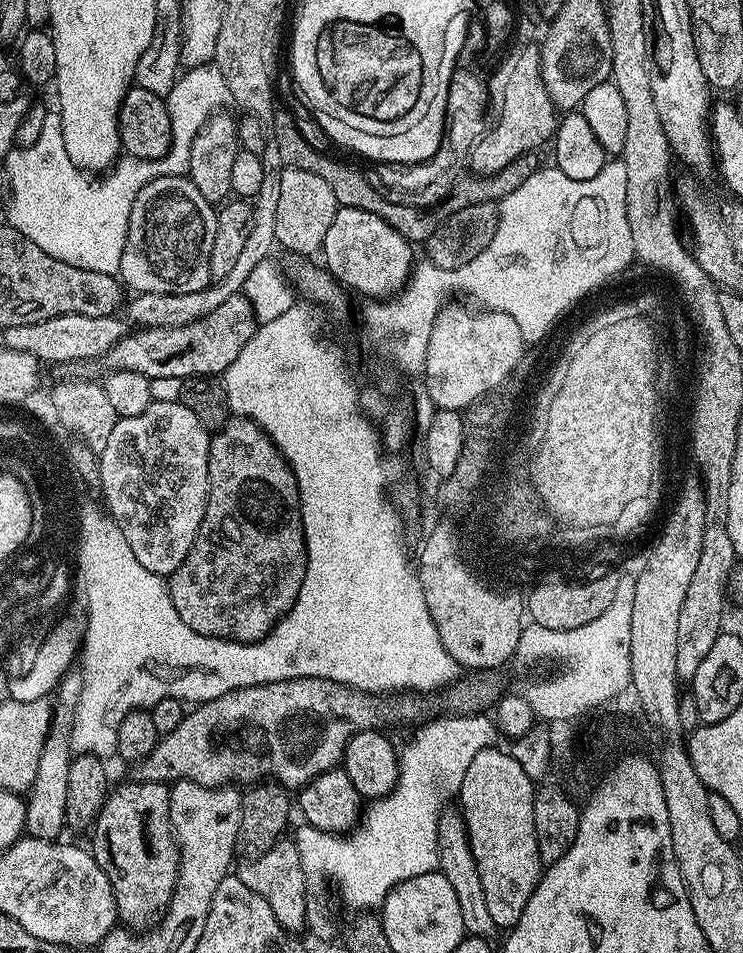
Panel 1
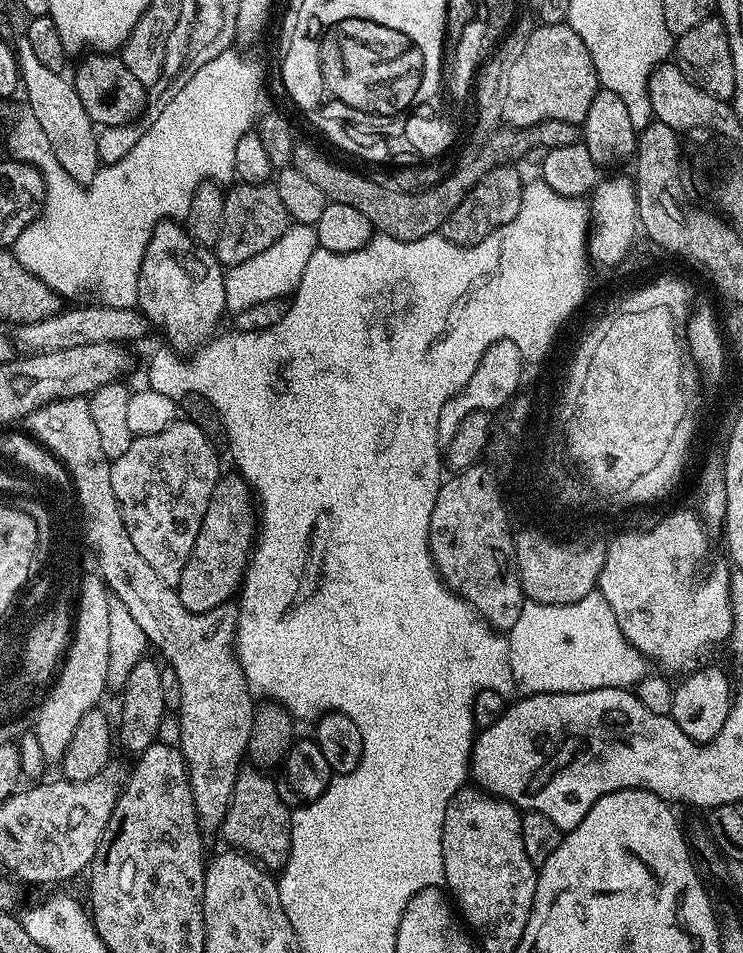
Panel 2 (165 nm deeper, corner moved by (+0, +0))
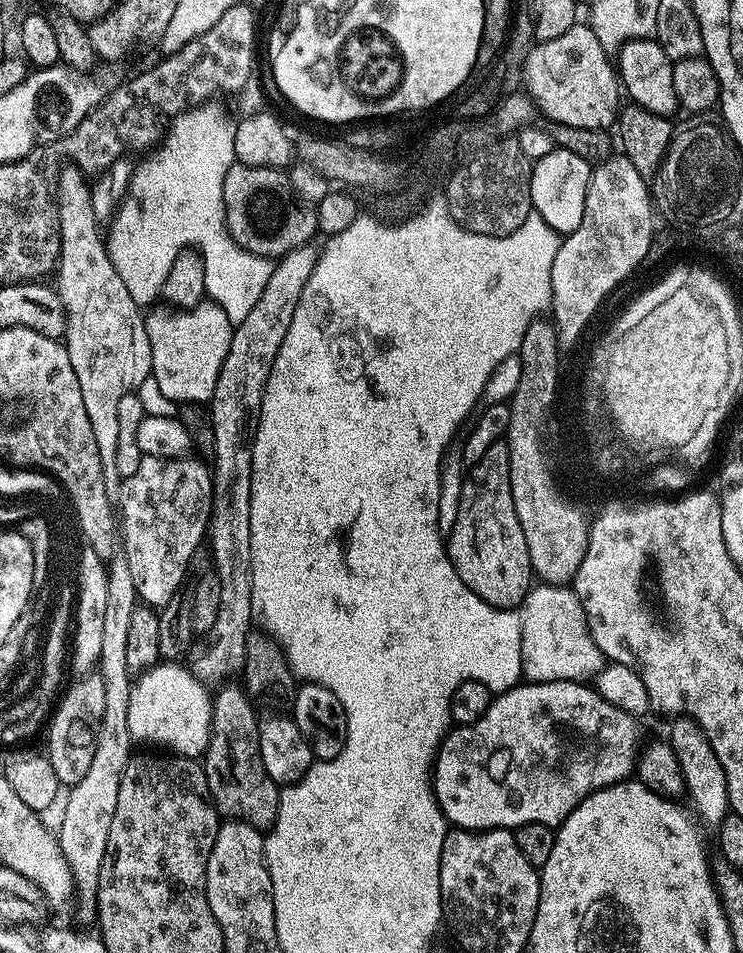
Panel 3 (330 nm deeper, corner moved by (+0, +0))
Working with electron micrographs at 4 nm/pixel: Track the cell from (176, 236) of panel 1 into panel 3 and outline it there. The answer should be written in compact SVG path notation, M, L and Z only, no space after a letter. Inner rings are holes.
M201 302L193 308L164 307L153 307L144 318L152 355L151 379L156 380L157 390L166 399L177 400L177 405L203 405L212 399L234 325L215 302Z

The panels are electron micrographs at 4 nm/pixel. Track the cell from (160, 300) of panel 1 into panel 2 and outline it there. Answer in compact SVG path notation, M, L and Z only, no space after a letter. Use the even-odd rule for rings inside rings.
M94 304L94 306L76 306L52 315L48 319L39 320L38 323L19 325L16 329L15 343L24 348L26 352L53 352L56 349L69 349L70 346L86 344L126 344L128 340L140 340L150 331L150 325L144 313L136 308L110 307L108 305Z

